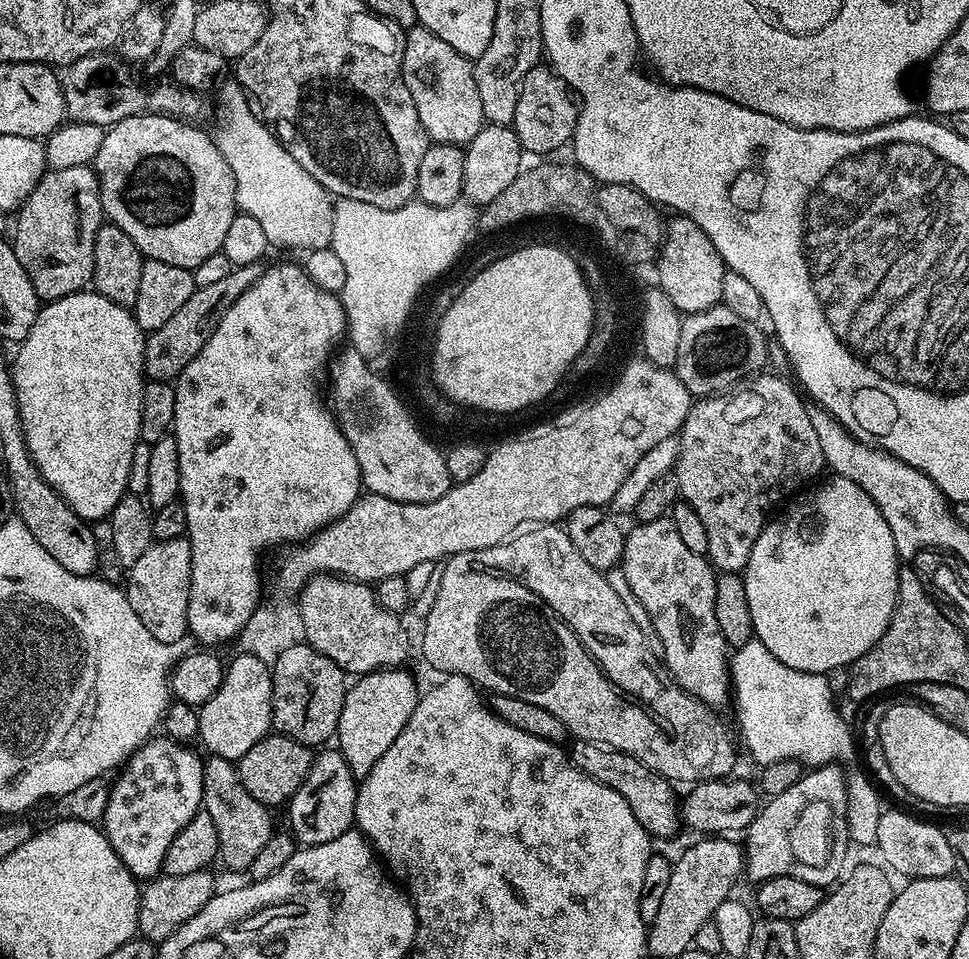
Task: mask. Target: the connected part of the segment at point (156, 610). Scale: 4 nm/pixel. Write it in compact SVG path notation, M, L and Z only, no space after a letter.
M187 535L151 543L145 553L127 569L126 595L130 606L134 606L134 614L138 614L138 618L142 618L142 626L146 626L146 630L150 630L150 634L154 634L154 638L158 638L158 642L173 644L189 635L188 599L190 598L191 581L192 547Z

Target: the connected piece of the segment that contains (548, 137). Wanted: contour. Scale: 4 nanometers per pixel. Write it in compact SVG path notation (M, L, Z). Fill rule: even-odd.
M537 66L530 70L530 74L526 74L522 82L518 106L514 106L514 118L510 126L515 130L525 153L552 152L571 141L579 116L580 109L568 83L550 66Z

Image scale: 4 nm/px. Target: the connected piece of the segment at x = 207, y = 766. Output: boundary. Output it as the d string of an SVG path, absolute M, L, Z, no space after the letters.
M212 756L204 760L204 803L203 811L214 818L214 826L218 829L220 843L219 863L233 868L236 872L247 873L251 869L258 850L266 846L272 836L273 814L262 802L251 796L240 781L237 765L230 760L223 760L220 756Z

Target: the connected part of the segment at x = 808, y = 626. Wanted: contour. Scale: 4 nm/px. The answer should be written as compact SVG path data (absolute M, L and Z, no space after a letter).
M833 475L831 479L825 484L817 483L815 485L817 488L813 492L805 491L800 504L794 505L789 512L769 519L764 525L758 542L754 542L754 550L750 550L748 565L742 573L746 586L746 602L750 602L750 618L755 639L760 640L762 646L766 646L766 650L770 650L774 658L778 658L778 662L786 662L786 666L794 670L821 674L832 674L835 668L847 669L855 660L862 658L862 654L869 652L882 638L882 634L888 628L888 623L892 621L892 611L896 608L896 592L902 567L894 546L894 534L890 534L890 526L886 526L886 518L882 518L882 510L878 510L870 494L866 494L866 490L858 486L858 482L845 476Z

